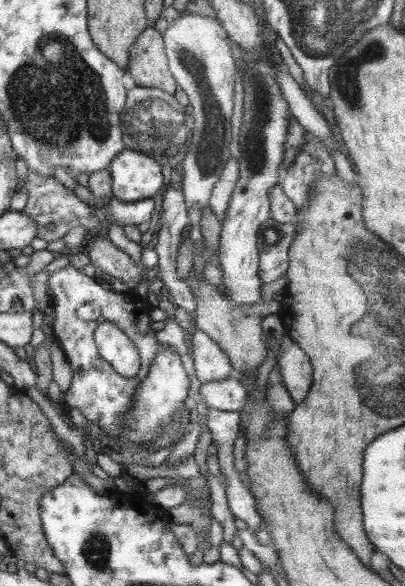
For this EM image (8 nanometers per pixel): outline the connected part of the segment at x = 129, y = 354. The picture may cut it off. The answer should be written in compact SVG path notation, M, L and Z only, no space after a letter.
M111 321L96 330L100 353L122 376L134 377L141 368L141 355L136 344Z

